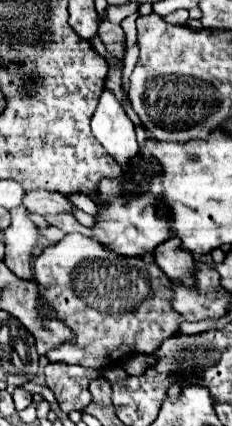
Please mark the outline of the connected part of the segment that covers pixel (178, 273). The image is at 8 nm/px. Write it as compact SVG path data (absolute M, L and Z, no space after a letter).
M169 239L169 243L157 251L155 263L169 279L185 279L185 283L193 283L193 279L189 279L189 275L193 275L193 255L179 251L179 245L179 239Z

